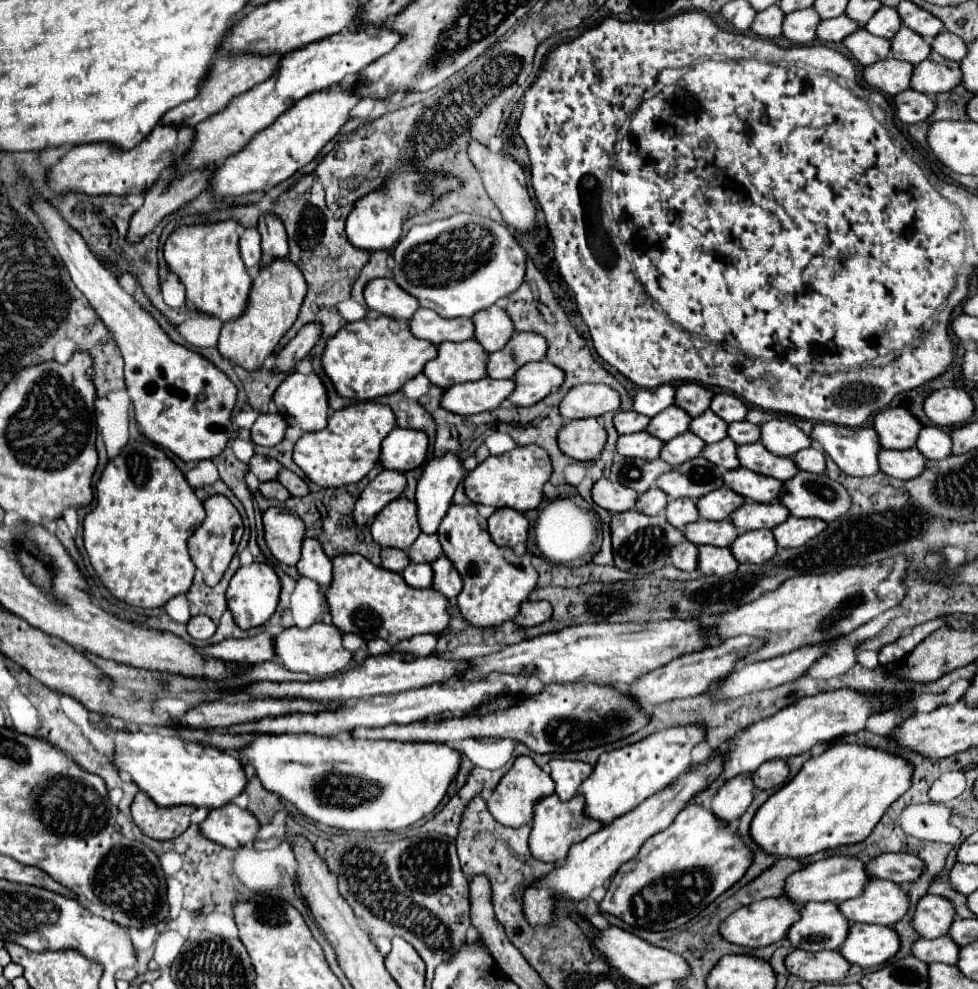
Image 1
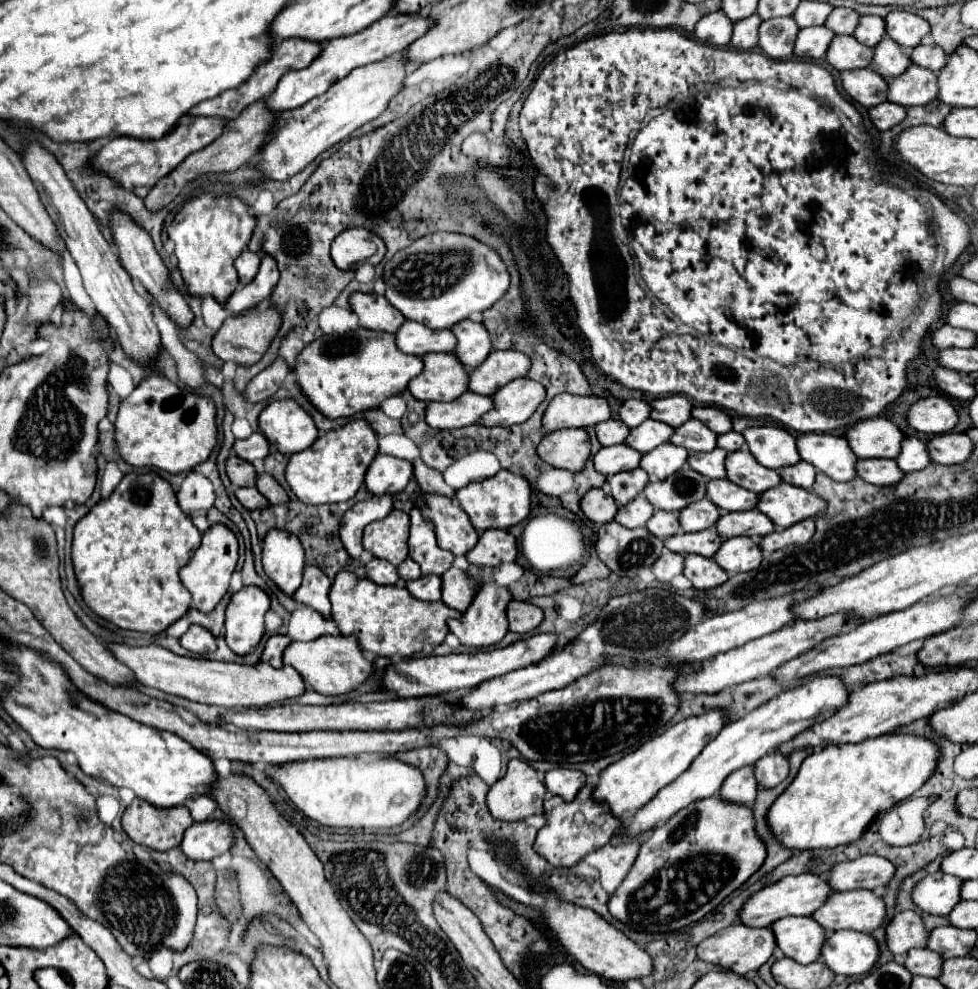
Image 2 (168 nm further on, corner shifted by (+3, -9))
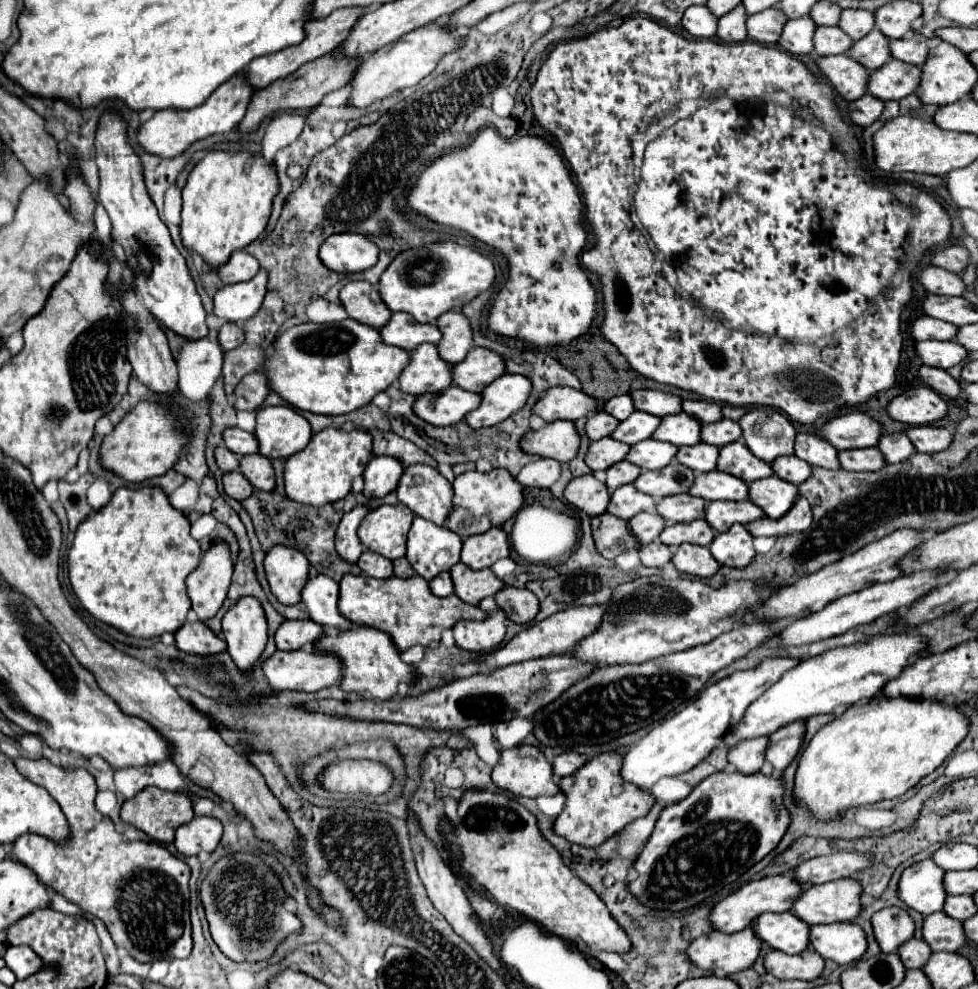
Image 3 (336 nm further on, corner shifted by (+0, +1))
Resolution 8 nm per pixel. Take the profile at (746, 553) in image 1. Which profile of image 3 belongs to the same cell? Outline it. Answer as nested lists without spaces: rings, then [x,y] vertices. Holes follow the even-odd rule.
[[[732,525],[730,531],[716,535],[710,553],[720,565],[728,567],[746,567],[756,557],[752,535],[744,525]]]

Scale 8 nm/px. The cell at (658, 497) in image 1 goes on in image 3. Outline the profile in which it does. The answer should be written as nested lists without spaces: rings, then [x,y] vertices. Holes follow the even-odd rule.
[[[624,485],[612,493],[608,511],[620,519],[632,519],[632,515],[638,515],[642,511],[656,511],[656,503],[650,495],[640,493],[634,485]]]

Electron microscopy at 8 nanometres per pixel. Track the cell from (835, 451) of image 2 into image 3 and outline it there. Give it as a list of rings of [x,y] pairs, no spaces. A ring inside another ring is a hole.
[[[798,433],[794,455],[808,461],[810,465],[818,465],[824,469],[838,469],[838,449],[814,433]]]

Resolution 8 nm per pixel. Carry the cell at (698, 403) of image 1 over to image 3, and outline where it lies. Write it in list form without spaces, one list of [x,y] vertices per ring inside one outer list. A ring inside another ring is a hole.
[[[640,389],[630,395],[632,395],[636,407],[650,415],[666,417],[666,415],[676,415],[682,411],[682,399],[674,393],[656,391],[656,389]]]

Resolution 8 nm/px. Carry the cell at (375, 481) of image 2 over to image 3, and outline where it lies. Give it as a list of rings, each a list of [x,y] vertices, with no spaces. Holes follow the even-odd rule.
[[[372,457],[364,471],[364,489],[366,497],[384,497],[396,489],[400,477],[404,473],[404,465],[396,457]]]

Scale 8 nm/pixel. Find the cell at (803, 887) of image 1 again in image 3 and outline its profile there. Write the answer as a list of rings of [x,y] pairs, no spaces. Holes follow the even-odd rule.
[[[774,875],[774,877],[762,877],[756,881],[746,883],[744,887],[740,887],[736,893],[728,895],[726,899],[722,899],[720,903],[716,903],[716,907],[710,913],[710,923],[716,931],[722,933],[736,933],[742,931],[744,927],[752,925],[754,919],[758,919],[762,913],[784,913],[790,911],[790,907],[794,905],[794,901],[802,895],[804,887],[786,875]]]

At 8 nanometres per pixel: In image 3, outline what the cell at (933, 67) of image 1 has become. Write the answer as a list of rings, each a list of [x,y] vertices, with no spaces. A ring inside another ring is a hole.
[[[892,59],[884,67],[872,71],[872,79],[868,79],[868,93],[880,97],[882,101],[918,95],[920,75],[922,69],[918,65]]]

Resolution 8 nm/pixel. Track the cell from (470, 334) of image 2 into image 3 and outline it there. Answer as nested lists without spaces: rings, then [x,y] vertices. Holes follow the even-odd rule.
[[[448,311],[440,315],[438,327],[444,335],[442,343],[438,345],[440,357],[448,359],[448,363],[454,363],[454,365],[460,363],[474,345],[470,319],[462,311]]]

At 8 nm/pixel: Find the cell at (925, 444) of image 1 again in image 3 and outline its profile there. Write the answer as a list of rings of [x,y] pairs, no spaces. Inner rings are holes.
[[[906,433],[884,435],[880,439],[878,449],[884,453],[888,463],[902,463],[904,459],[908,459],[908,457],[912,457],[916,453],[916,447],[912,445],[912,441],[908,439]]]

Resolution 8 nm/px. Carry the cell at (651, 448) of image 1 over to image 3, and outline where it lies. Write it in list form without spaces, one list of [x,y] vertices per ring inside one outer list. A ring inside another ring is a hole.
[[[604,437],[604,439],[598,439],[590,445],[588,453],[586,453],[586,465],[592,469],[592,471],[600,471],[600,469],[608,469],[612,467],[614,463],[620,463],[626,459],[630,451],[630,445],[626,443],[620,443],[612,437]]]

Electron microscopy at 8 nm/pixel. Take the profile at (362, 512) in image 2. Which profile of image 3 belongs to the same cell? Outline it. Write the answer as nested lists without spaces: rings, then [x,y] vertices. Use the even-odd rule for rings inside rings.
[[[356,505],[350,513],[346,513],[338,525],[336,533],[336,551],[342,559],[356,563],[364,551],[364,545],[358,537],[360,521],[370,513],[368,505]]]

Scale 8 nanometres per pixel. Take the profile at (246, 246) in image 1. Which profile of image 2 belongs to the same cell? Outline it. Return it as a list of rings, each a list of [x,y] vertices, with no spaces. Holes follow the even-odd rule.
[[[245,249],[237,259],[235,259],[235,267],[237,267],[237,273],[239,273],[239,283],[241,285],[247,285],[249,281],[253,281],[253,277],[257,275],[257,269],[259,269],[259,255],[257,253],[251,253],[249,249]]]

